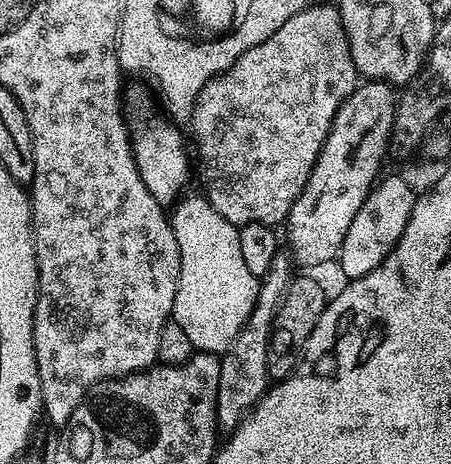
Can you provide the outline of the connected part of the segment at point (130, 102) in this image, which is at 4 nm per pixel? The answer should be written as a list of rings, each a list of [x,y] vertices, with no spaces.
[[[134,82],[131,88],[129,85],[125,89],[124,115],[130,134],[130,148],[134,152],[136,170],[140,178],[144,178],[144,186],[148,186],[156,202],[164,206],[173,205],[187,191],[186,183],[190,180],[190,172],[192,176],[192,160],[191,157],[190,160],[186,157],[186,144],[182,141],[181,130],[178,129],[181,127],[159,111],[151,89],[142,82]]]

